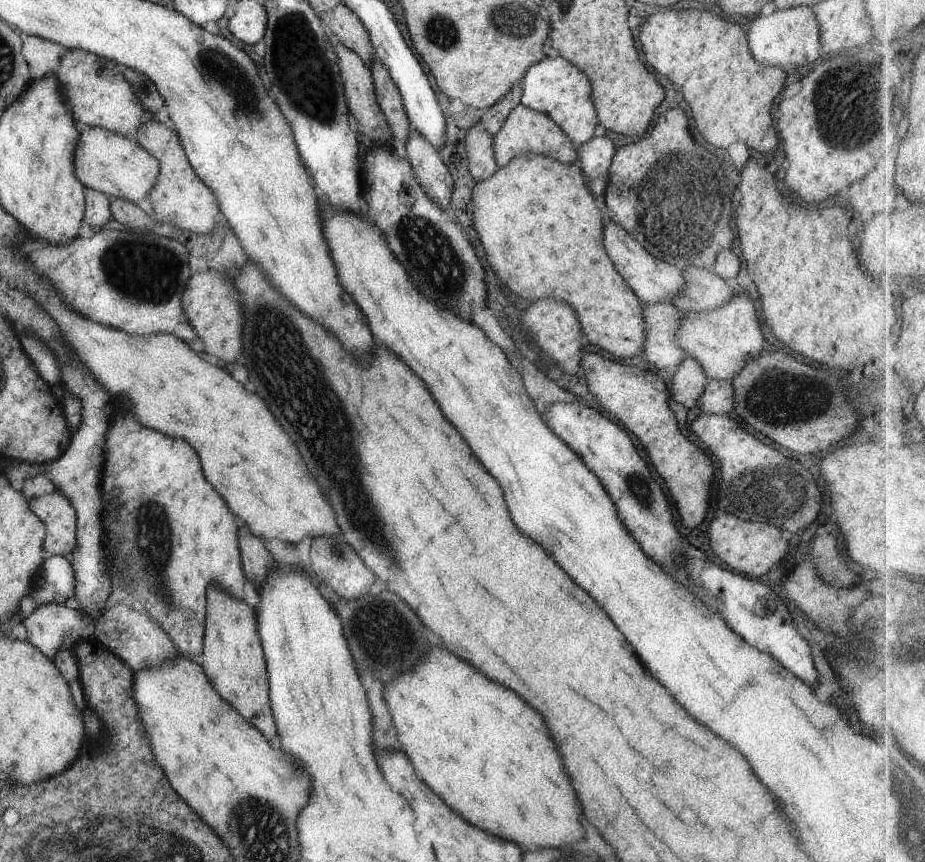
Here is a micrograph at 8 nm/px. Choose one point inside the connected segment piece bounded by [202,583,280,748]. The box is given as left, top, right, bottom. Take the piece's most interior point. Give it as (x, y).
(233, 661)

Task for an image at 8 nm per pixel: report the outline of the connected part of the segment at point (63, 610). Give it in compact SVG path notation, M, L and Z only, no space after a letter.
M65 604L40 605L30 617L24 618L23 623L27 628L27 642L48 658L54 657L59 650L73 649L80 641L88 640L96 634L96 623L84 611L68 608Z

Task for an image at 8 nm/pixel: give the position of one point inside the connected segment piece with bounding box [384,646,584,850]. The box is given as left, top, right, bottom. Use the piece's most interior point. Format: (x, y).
(489, 756)

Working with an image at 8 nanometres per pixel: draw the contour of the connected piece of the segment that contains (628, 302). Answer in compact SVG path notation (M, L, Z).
M524 153L515 156L490 178L477 181L472 190L473 226L484 246L486 260L508 290L524 300L556 298L570 304L577 314L581 331L589 344L598 346L614 358L641 356L646 336L642 303L626 281L614 270L602 246L601 202L586 186L578 164L564 164L553 158Z

